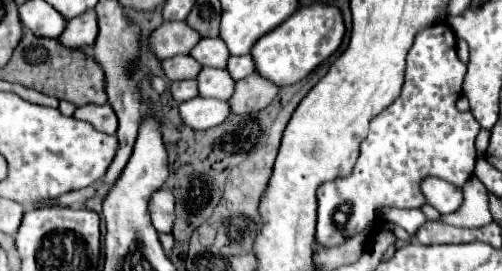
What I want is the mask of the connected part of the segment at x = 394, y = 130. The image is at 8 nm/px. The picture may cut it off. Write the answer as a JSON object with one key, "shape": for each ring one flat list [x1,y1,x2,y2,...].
{"shape":[[438,22,426,30,422,30,414,46,408,52,406,66,406,82,402,86,400,96,392,106,380,112,370,122,370,132,360,146,360,156,352,168,352,172,344,178,336,178,332,182,324,182,318,192,318,224,316,224,316,240,322,246,338,246,346,238,362,232,368,224,374,222,376,212,382,206,390,208,418,208,416,204,424,204,424,194,420,190,420,182,428,176,442,178,456,188,462,188,464,182,472,176,476,164,476,148,474,140,480,132,480,124,470,112,456,110,456,100,462,94,462,80,466,74,466,64,462,64,456,56,456,34,452,34,452,26,446,22]]}

